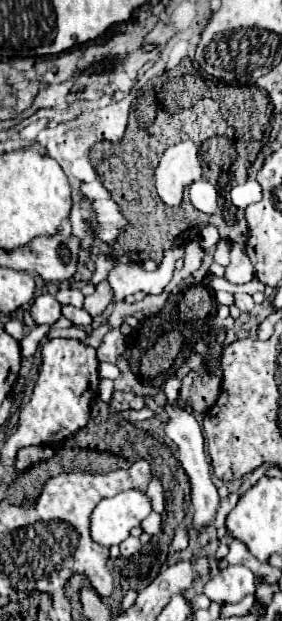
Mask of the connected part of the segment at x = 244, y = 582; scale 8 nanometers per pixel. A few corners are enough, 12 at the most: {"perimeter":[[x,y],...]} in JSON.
{"perimeter":[[227,565],[203,593],[215,603],[239,603],[255,593],[255,575]]}

